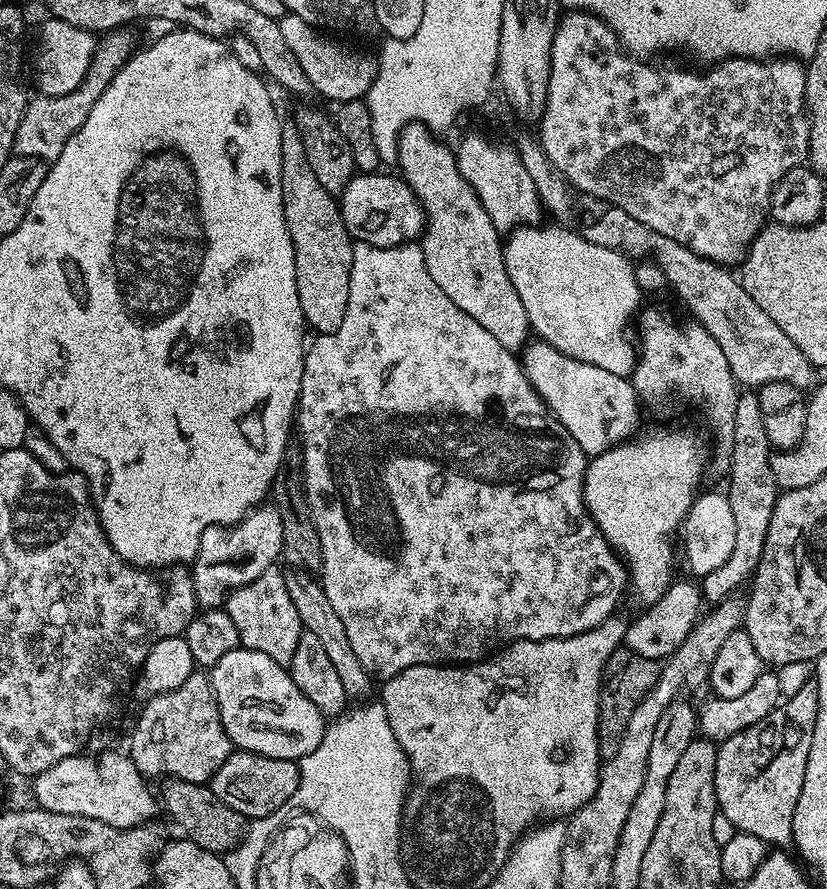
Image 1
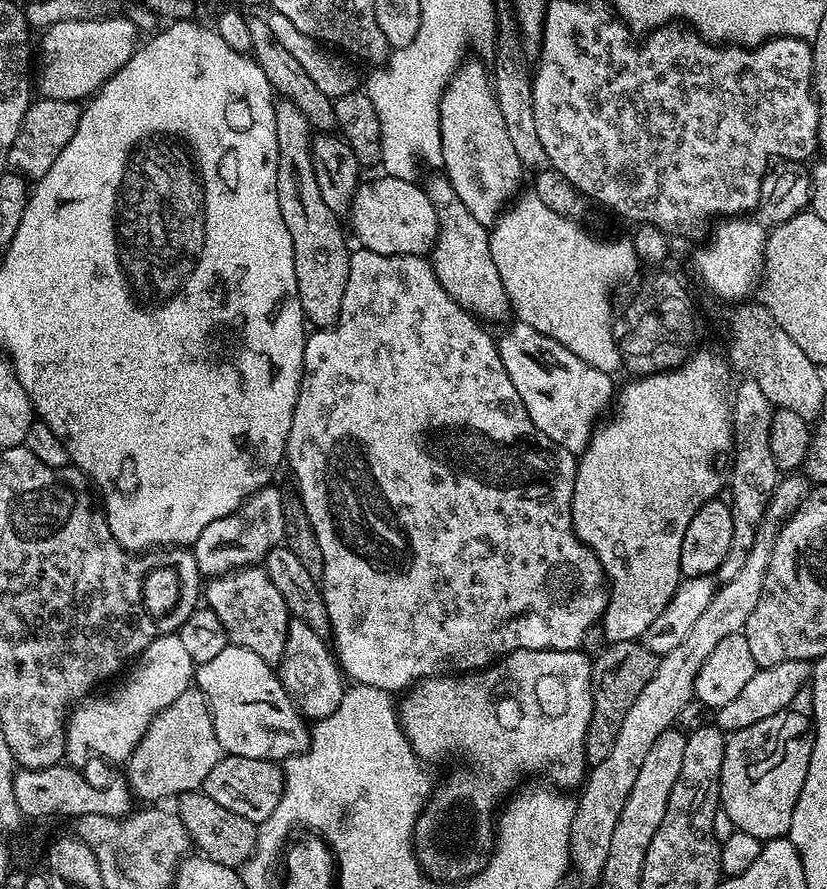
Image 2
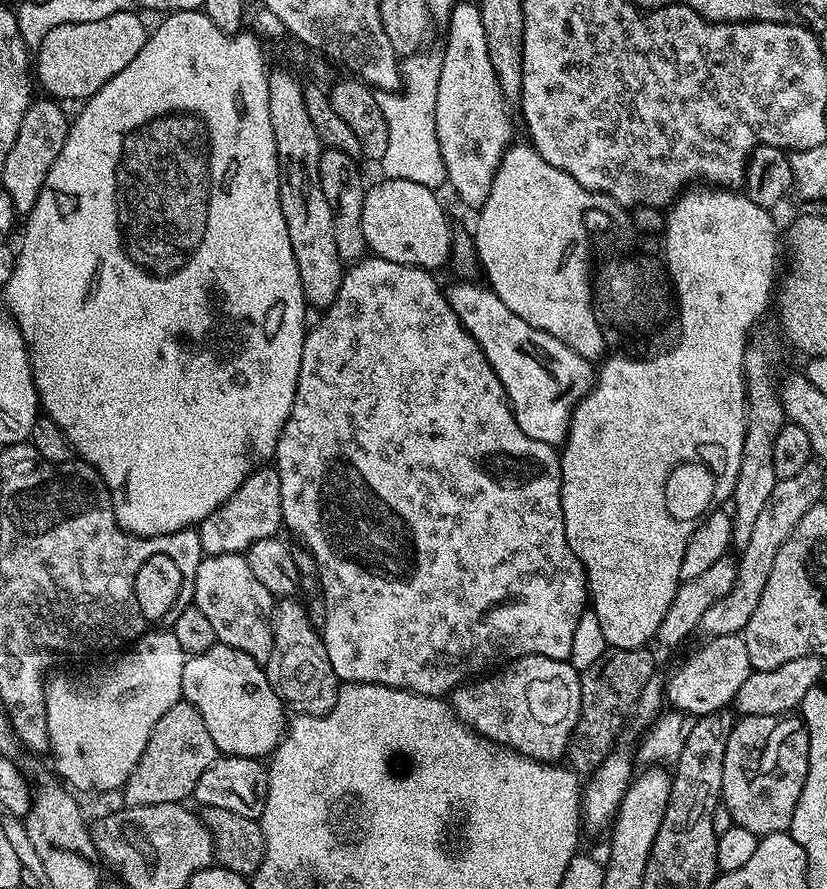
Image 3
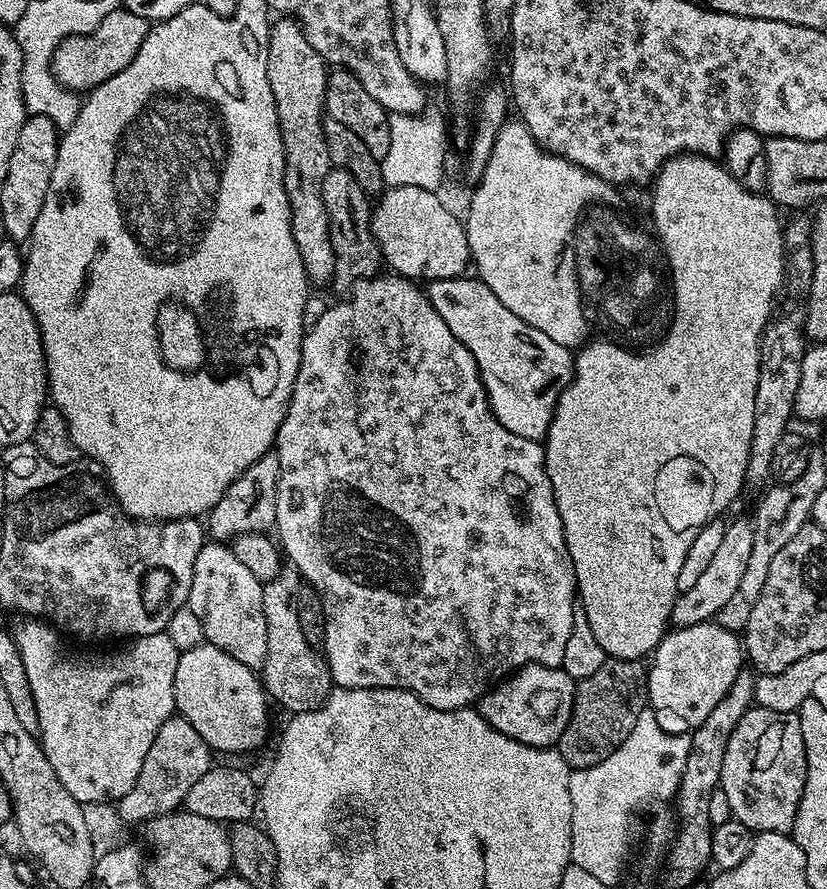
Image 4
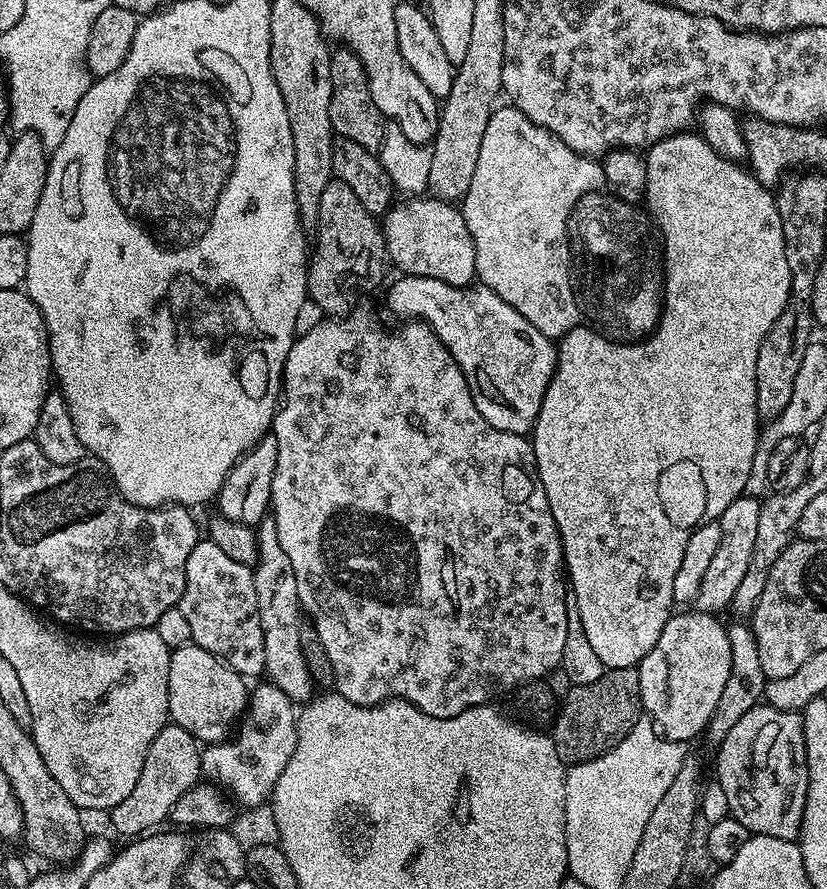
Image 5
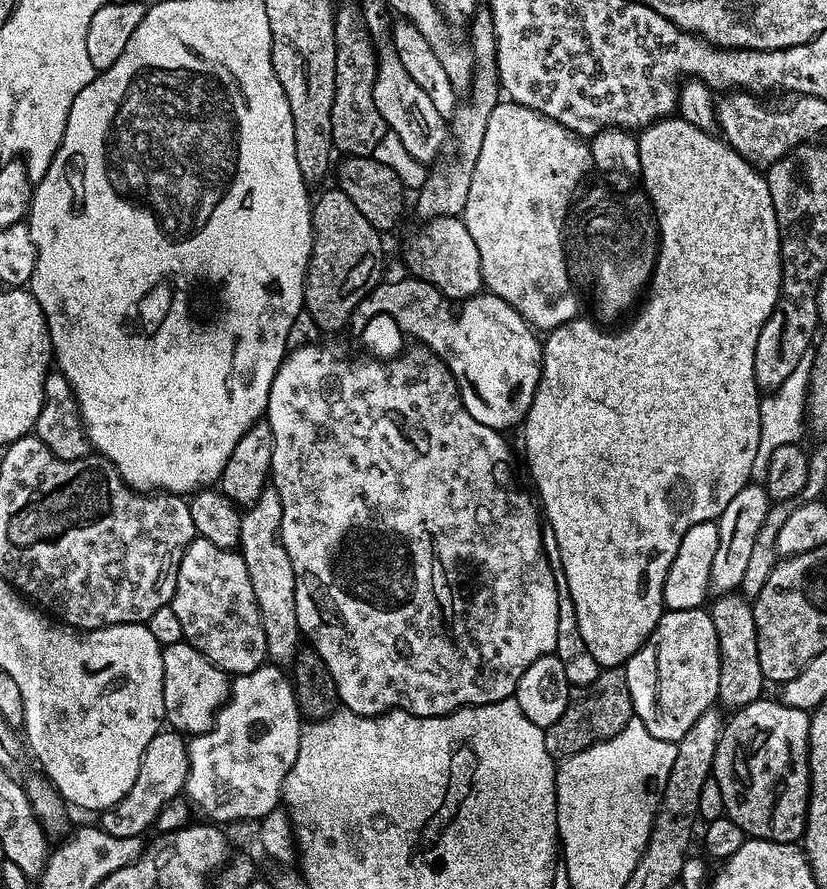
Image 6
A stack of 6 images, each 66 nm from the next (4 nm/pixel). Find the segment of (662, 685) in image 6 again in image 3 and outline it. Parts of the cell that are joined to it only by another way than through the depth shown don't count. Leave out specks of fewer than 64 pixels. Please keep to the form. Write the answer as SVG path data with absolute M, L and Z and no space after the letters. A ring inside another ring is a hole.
M743 635L713 636L672 677L667 677L667 703L689 712L692 718L719 712L735 701L738 690L742 690L742 682L746 682L753 671Z

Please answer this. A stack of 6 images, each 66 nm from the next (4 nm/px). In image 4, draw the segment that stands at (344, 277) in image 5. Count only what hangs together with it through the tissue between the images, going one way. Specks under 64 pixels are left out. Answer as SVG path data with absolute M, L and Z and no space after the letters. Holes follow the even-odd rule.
M329 167L328 172L322 178L322 202L326 206L326 218L330 222L330 246L334 252L334 284L343 290L351 289L352 285L358 280L369 276L375 276L381 271L382 257L380 247L372 233L372 208L370 207L370 197L364 193L362 186L354 182L354 178L341 168Z

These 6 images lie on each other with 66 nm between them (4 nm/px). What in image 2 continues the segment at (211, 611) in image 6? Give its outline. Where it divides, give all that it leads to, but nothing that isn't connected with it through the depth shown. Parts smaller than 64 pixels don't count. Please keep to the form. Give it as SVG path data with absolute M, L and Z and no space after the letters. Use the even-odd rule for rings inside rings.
M249 566L223 576L211 577L203 585L202 600L214 610L214 614L218 614L218 622L222 622L231 643L254 650L254 654L268 664L279 665L282 650L286 650L290 613L282 594L278 594L278 586L270 582L263 567Z

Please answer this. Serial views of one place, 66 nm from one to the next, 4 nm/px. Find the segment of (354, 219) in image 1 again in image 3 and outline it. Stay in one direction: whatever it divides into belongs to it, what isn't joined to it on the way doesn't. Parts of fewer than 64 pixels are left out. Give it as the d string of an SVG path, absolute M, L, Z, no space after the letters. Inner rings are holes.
M381 179L381 184L376 184L367 189L362 202L362 234L368 243L367 251L373 256L381 256L386 262L398 262L415 268L437 270L443 264L449 263L452 254L452 241L454 231L448 225L448 216L440 205L437 193L426 186L418 186L418 182L405 180Z

